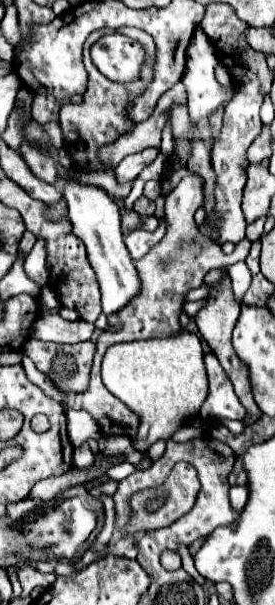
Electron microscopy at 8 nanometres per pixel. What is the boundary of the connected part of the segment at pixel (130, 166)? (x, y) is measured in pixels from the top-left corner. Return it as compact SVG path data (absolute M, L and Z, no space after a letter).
M144 148L142 152L130 154L114 170L116 176L118 176L118 180L120 182L132 182L142 172L142 168L148 166L158 154L160 154L160 148Z

